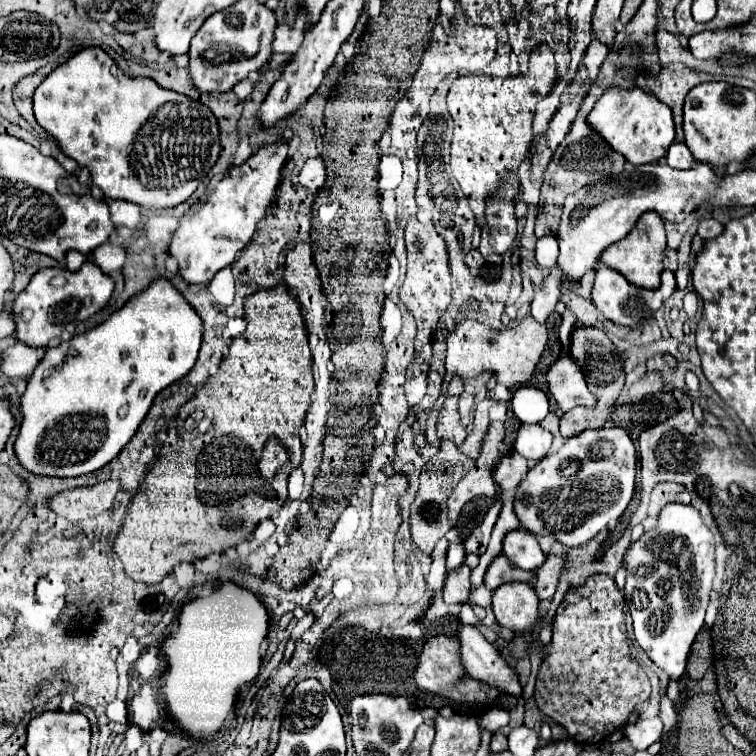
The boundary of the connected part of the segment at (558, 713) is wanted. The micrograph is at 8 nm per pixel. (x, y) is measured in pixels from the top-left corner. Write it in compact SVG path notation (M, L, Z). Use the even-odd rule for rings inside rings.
M596 574L582 588L566 594L554 616L554 640L546 646L546 650L548 656L540 666L534 690L536 704L552 720L560 722L578 744L600 744L614 730L614 726L620 726L626 720L636 704L648 700L650 696L650 680L630 654L624 596L614 578L608 574Z

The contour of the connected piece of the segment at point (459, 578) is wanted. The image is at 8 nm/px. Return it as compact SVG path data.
M462 564L456 570L448 572L442 596L444 596L444 604L448 606L468 602L468 596L470 596L470 568L468 566Z

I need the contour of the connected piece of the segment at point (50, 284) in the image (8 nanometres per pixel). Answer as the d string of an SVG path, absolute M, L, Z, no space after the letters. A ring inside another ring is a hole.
M86 260L80 270L70 272L66 268L44 268L32 276L32 282L18 294L14 300L16 314L16 336L28 346L50 346L58 338L74 334L74 328L102 310L110 300L114 290L114 278L102 274L96 262ZM56 280L62 280L64 286L54 286Z

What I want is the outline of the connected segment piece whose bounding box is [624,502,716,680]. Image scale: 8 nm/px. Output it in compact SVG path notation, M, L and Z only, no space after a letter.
M672 502L660 510L658 524L644 532L624 552L626 578L652 578L652 588L656 584L654 590L660 586L658 578L666 578L668 588L672 588L666 598L664 614L660 614L658 654L646 652L650 660L670 676L670 680L678 680L684 674L690 648L704 626L704 614L708 608L708 596L712 592L716 568L714 548L714 536L704 524L700 512L688 504Z

